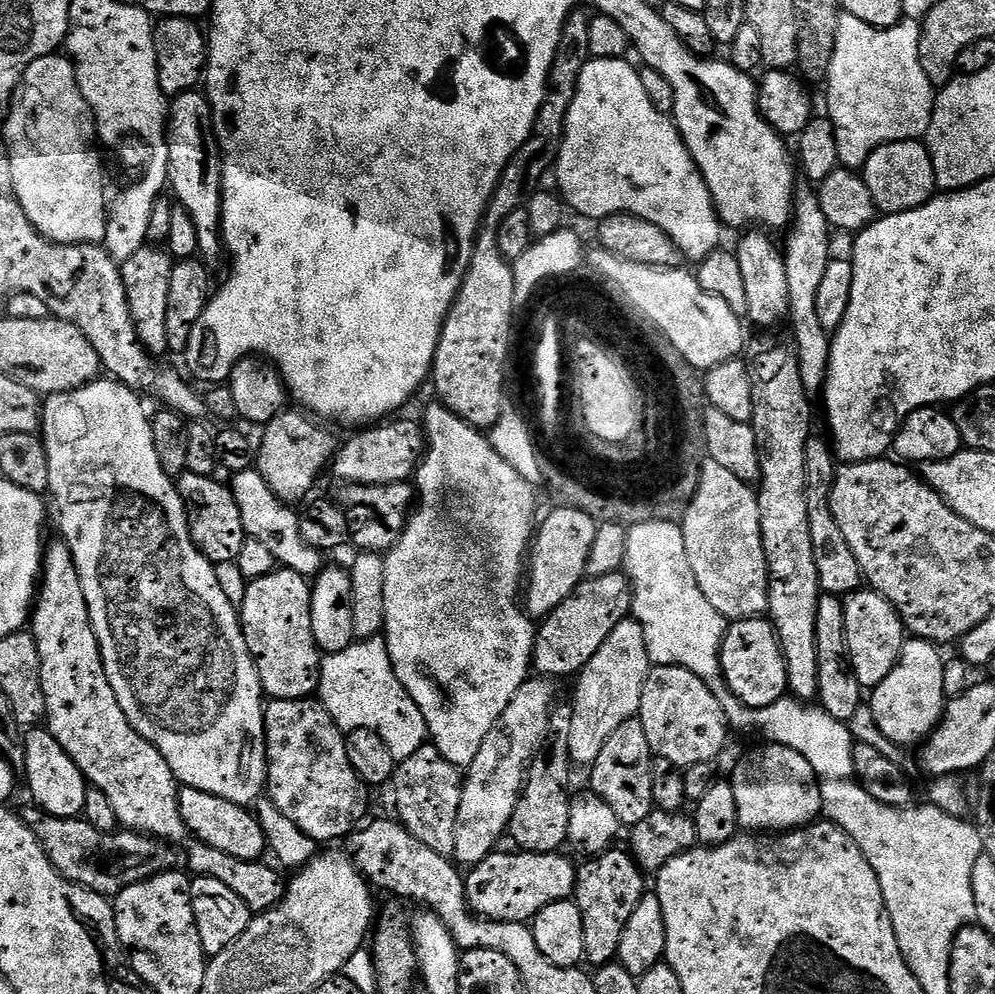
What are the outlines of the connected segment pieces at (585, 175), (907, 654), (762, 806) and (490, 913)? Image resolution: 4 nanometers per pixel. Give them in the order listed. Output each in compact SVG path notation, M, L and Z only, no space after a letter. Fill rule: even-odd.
M589 59L582 70L576 97L566 118L560 155L556 157L555 176L555 187L565 205L580 216L589 216L593 222L621 214L646 218L646 222L654 222L668 235L679 255L681 252L693 262L706 259L721 247L722 221L716 213L710 190L702 174L696 171L690 150L685 146L675 123L657 110L654 102L650 102L642 87L639 71L627 59Z
M908 638L904 641L904 648L900 652L898 662L890 674L876 688L871 689L872 716L876 719L876 728L885 737L887 743L909 746L908 744L919 745L931 736L933 730L940 724L944 716L944 705L946 697L942 686L942 674L944 673L945 657L940 656L941 649L933 641L919 638Z
M768 742L752 752L730 776L734 796L738 801L740 827L760 834L779 834L785 830L803 828L821 815L824 799L820 793L820 777L814 766L785 744ZM817 815L817 816L816 816Z
M494 850L481 864L467 873L468 902L473 912L490 920L505 920L515 924L532 921L546 906L567 900L578 885L578 868L560 852L547 850Z

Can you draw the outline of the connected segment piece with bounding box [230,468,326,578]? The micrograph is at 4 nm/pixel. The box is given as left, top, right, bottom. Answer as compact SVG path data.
M248 468L244 472L235 473L231 477L230 487L238 502L238 510L242 510L242 526L245 533L264 542L283 567L309 578L315 577L325 567L325 557L320 549L310 546L310 542L302 538L301 513L274 494L274 490L266 484L260 472L255 468Z

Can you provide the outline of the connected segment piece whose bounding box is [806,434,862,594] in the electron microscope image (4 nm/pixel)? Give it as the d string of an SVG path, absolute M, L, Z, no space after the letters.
M813 434L806 442L806 470L808 471L808 489L806 502L810 514L810 542L814 542L814 562L818 566L821 593L828 594L835 589L837 593L855 592L861 587L862 573L858 566L858 558L854 558L854 550L850 550L850 542L842 538L842 529L838 527L838 518L832 509L832 487L838 467L834 448L820 434Z

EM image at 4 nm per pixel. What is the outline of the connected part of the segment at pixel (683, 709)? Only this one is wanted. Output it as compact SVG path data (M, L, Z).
M678 665L656 666L649 672L638 719L646 726L653 749L680 770L698 762L715 761L728 744L730 725L718 698L702 678Z

